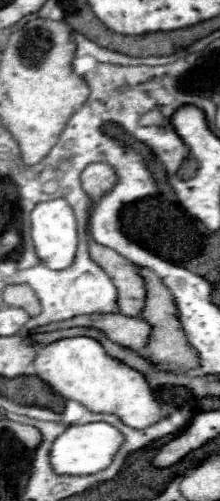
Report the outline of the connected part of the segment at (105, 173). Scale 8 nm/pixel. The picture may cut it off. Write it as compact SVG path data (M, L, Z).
M88 164L82 170L80 180L84 192L90 196L92 202L96 202L104 192L108 192L114 186L116 176L108 164Z

